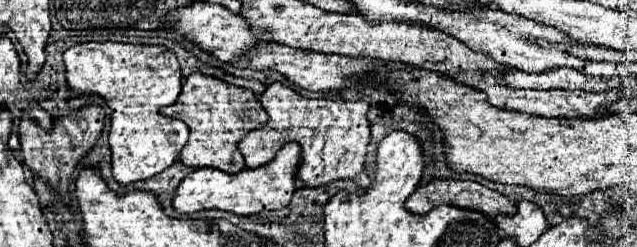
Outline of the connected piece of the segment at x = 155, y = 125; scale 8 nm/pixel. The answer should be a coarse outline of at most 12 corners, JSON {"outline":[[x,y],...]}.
{"outline":[[164,46],[64,52],[74,96],[112,110],[112,176],[126,186],[180,160],[180,64]]}

